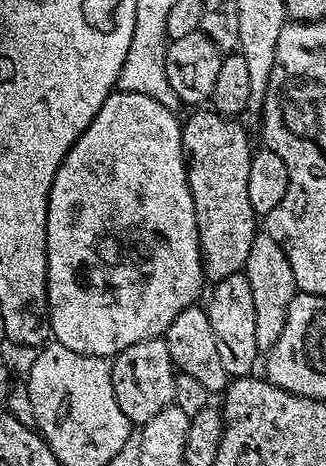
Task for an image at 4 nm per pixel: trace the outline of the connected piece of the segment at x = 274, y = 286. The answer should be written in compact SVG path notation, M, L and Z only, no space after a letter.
M266 231L257 232L254 243L250 243L250 255L246 255L246 263L243 270L246 279L250 279L250 292L254 295L254 332L258 347L261 351L267 351L278 343L282 335L282 327L286 327L286 315L290 303L296 298L297 287L294 279L294 271L290 271L290 259L286 259L286 251Z

